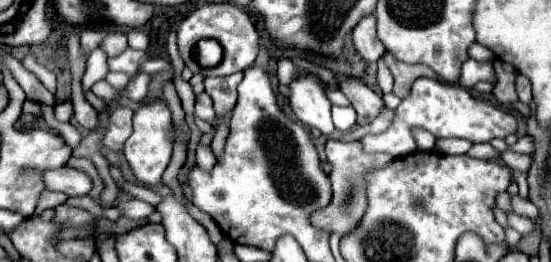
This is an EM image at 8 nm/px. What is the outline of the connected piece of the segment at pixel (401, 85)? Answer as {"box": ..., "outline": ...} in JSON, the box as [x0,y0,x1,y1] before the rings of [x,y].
{"box":[384,54,438,98],"outline":[[[384,54],[384,58],[386,58],[386,64],[388,64],[388,68],[394,76],[394,90],[392,92],[398,98],[406,98],[410,94],[410,86],[414,84],[416,78],[422,78],[422,76],[438,78],[434,72],[430,72],[430,68],[426,68],[422,64],[416,64],[416,66],[414,64],[404,64],[400,60],[394,60],[392,54]]]}

